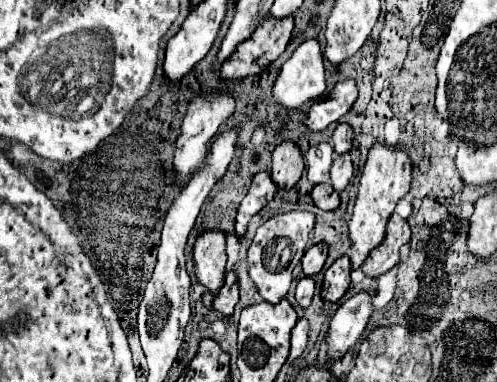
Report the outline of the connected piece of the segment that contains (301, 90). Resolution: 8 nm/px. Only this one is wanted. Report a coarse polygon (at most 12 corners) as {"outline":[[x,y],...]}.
{"outline":[[318,40],[302,42],[274,82],[286,108],[318,100],[326,72]]}

